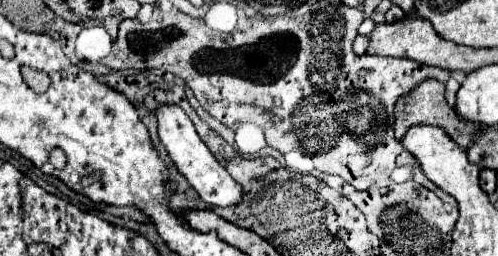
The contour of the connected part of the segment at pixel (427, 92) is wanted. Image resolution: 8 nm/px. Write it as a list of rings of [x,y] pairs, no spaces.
[[[431,79],[431,81],[421,81],[413,93],[407,93],[403,97],[399,97],[399,101],[395,103],[395,137],[401,139],[405,135],[405,131],[411,127],[411,125],[417,125],[417,123],[427,123],[427,125],[439,125],[443,127],[449,137],[463,149],[467,149],[471,137],[473,137],[473,131],[477,129],[477,123],[471,123],[471,121],[463,121],[445,101],[445,85]]]

